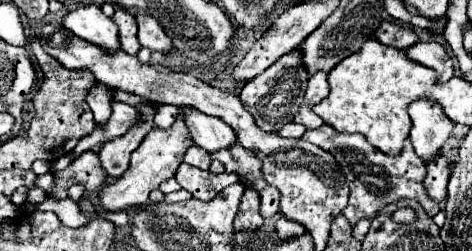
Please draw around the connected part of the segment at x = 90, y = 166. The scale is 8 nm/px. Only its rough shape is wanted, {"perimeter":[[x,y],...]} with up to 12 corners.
{"perimeter":[[93,150],[79,154],[69,168],[55,172],[51,196],[67,198],[71,184],[95,192],[107,172]]}

